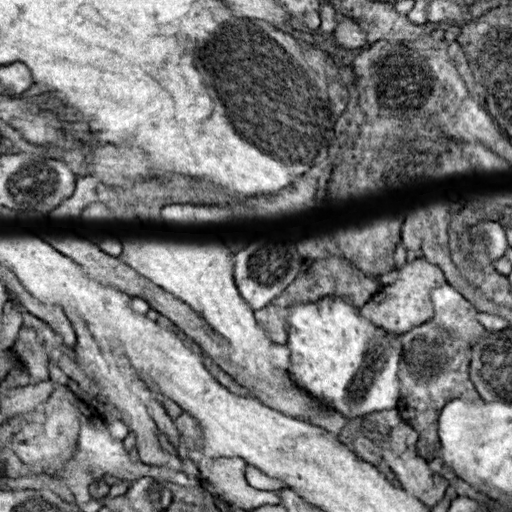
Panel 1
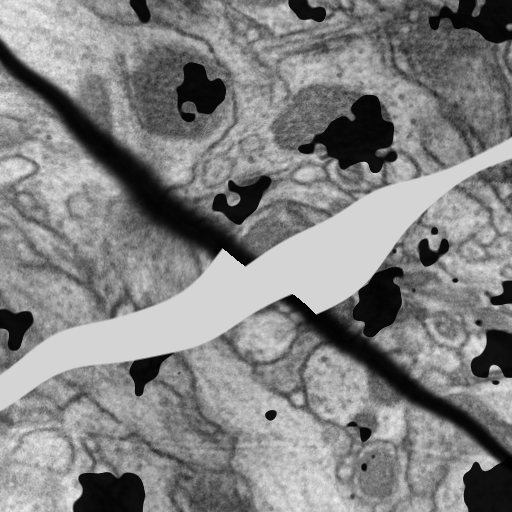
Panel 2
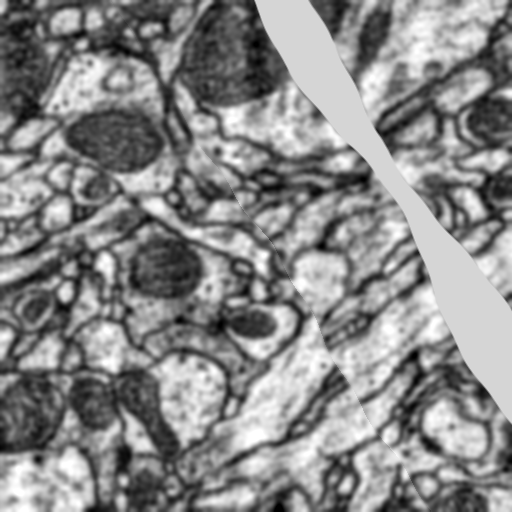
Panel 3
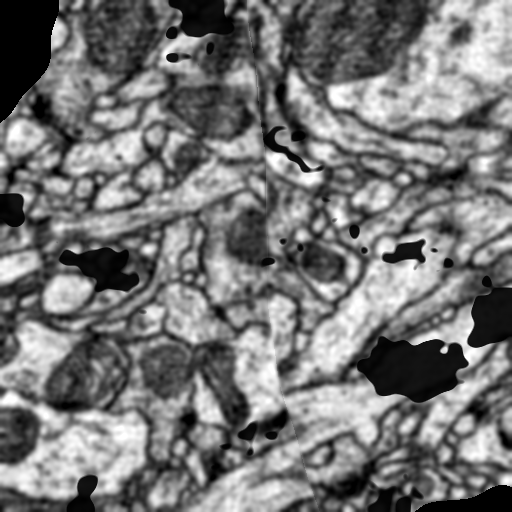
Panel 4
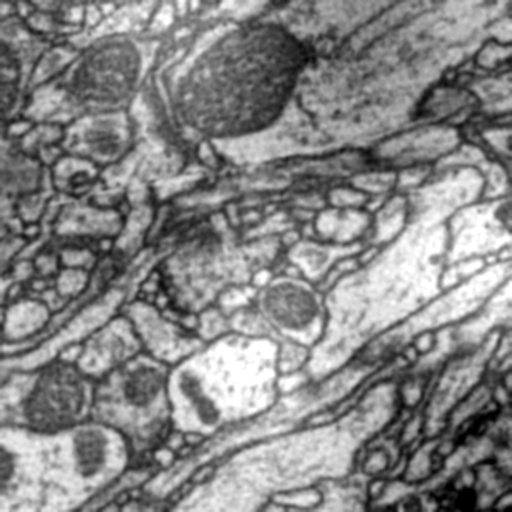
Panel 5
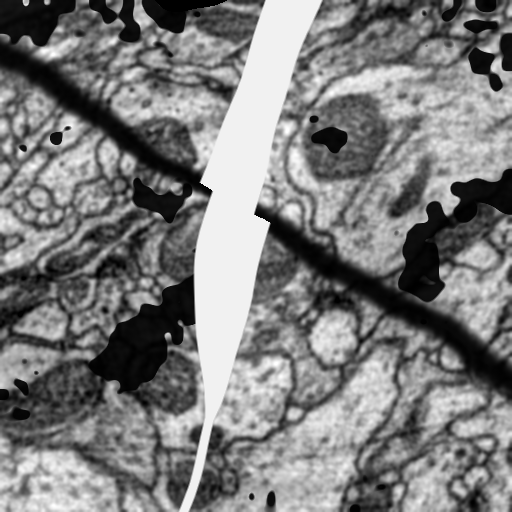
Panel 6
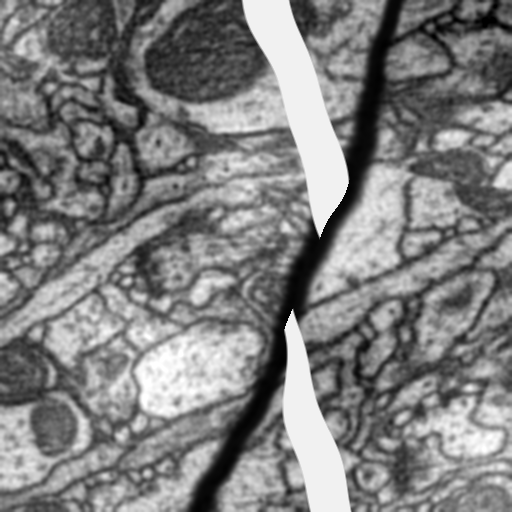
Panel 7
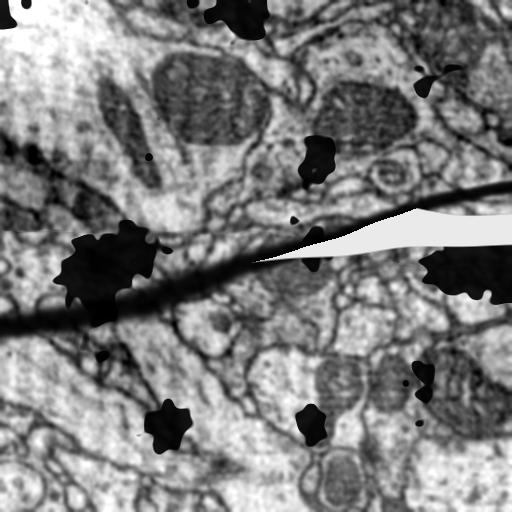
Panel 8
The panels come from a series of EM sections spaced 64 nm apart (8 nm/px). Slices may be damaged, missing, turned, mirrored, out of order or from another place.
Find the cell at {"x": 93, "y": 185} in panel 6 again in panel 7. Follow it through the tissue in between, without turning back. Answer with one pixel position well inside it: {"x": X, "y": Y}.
{"x": 93, "y": 171}

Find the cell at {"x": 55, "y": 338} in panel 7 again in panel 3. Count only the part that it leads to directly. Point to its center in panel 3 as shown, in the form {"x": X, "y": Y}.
{"x": 73, "y": 359}

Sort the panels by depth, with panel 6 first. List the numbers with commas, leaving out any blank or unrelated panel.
6, 2, 8, 3, 4, 1, 5, 7

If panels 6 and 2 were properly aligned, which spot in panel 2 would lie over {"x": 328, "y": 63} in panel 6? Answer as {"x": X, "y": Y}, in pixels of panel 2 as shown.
{"x": 209, "y": 22}

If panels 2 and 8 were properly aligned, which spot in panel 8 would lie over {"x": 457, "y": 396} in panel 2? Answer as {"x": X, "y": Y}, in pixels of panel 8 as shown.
{"x": 442, "y": 353}

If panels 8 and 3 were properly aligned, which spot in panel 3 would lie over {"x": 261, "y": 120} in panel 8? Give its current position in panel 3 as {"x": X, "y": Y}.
{"x": 199, "y": 84}

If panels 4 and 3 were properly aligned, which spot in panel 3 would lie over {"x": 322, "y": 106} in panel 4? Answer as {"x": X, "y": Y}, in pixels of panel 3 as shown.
{"x": 213, "y": 133}

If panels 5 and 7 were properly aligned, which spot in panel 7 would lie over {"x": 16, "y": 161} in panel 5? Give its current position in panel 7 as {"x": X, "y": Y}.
{"x": 39, "y": 126}

